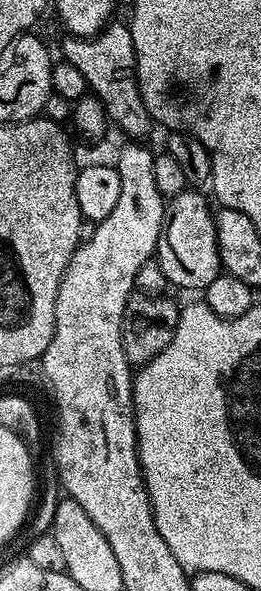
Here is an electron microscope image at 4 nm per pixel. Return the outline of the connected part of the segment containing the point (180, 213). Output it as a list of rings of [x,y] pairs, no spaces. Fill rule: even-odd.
[[[186,190],[166,201],[163,214],[163,233],[159,235],[157,259],[168,285],[202,290],[221,275],[215,212],[207,205],[202,191]]]

